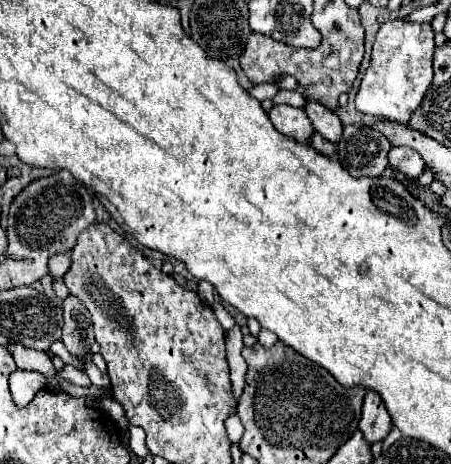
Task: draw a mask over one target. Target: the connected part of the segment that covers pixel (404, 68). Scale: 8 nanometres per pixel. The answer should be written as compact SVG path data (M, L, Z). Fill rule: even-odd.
M401 18L387 20L379 28L373 42L371 64L355 96L357 110L371 116L395 120L399 124L407 124L433 80L433 36L435 32L431 22L407 22Z

